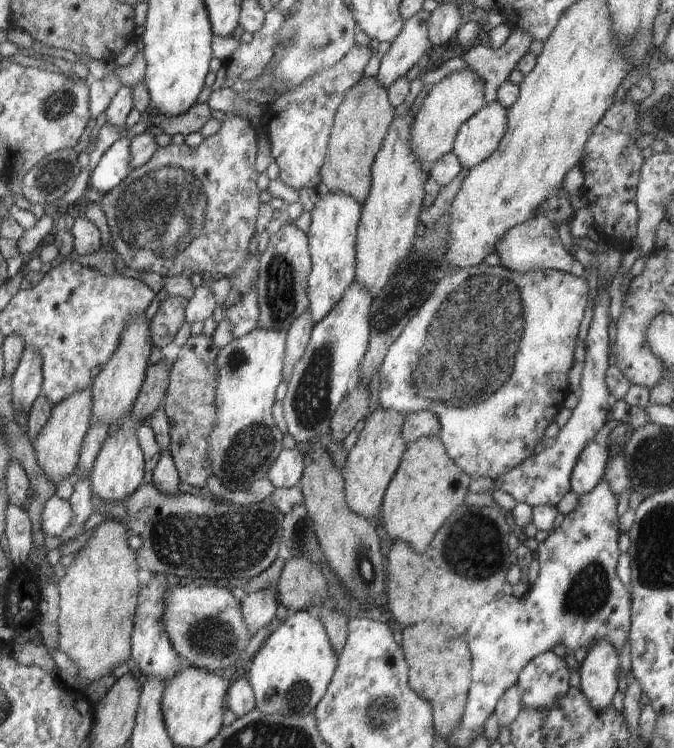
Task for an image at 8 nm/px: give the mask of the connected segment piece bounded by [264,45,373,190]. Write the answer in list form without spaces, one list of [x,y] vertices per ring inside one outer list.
[[[353,46],[332,68],[304,80],[296,90],[285,91],[265,111],[264,126],[270,140],[271,158],[279,166],[279,179],[293,189],[303,185],[321,188],[320,167],[326,158],[334,116],[347,90],[363,78],[364,68],[372,58],[367,46]]]

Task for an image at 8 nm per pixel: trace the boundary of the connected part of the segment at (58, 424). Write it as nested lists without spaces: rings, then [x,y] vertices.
[[[84,388],[80,392],[70,394],[66,400],[52,405],[51,414],[42,427],[33,443],[38,466],[46,474],[46,478],[55,486],[58,482],[74,475],[79,463],[78,457],[81,444],[91,425],[92,418],[92,392],[91,388]]]

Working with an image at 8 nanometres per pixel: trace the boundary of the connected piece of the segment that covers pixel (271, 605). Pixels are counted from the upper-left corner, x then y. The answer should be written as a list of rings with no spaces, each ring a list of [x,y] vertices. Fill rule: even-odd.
[[[270,589],[248,593],[240,602],[242,618],[248,632],[254,635],[260,628],[268,626],[276,618],[278,598]]]

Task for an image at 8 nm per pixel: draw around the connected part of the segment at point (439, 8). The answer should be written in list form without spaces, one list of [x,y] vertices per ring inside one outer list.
[[[451,2],[438,3],[430,13],[428,36],[432,46],[435,44],[449,44],[450,38],[460,28],[462,19],[460,7]]]

